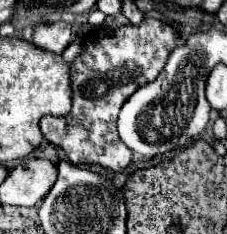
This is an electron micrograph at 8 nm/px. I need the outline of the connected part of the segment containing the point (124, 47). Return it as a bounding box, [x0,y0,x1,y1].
[39,18,185,172]

